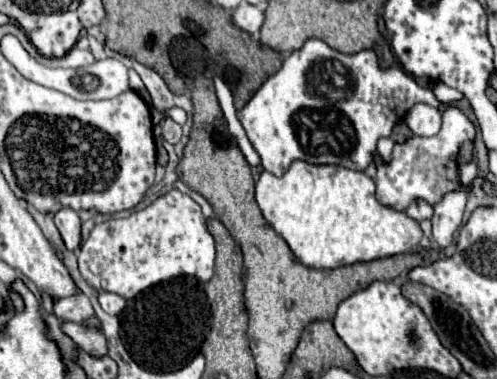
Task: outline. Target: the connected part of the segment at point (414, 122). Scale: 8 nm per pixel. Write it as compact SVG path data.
M416 104L406 116L404 122L408 130L416 136L434 136L440 130L440 110L428 104Z

